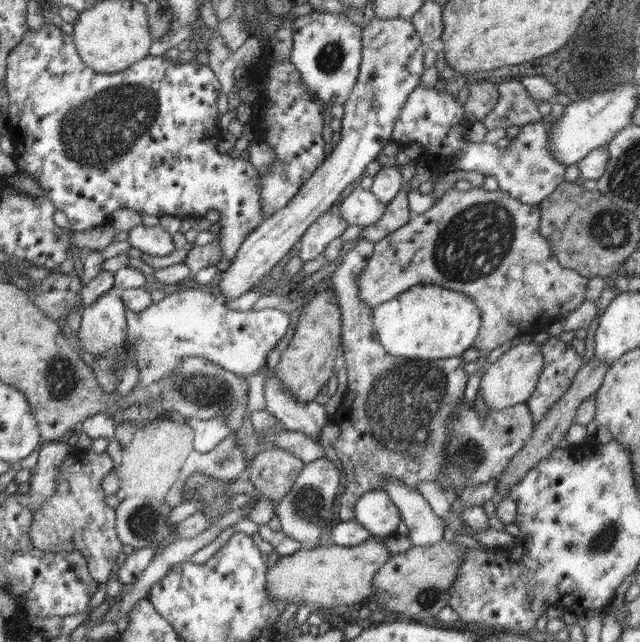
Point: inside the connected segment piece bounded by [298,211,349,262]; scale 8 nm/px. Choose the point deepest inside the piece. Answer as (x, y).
(324, 229)

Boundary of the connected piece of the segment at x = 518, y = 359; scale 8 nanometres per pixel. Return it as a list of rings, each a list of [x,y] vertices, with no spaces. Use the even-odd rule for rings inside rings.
[[[531,340],[524,341],[510,347],[498,360],[488,364],[481,378],[479,390],[487,406],[494,410],[514,407],[527,402],[529,396],[535,391],[537,380],[543,372],[544,359],[541,347]]]

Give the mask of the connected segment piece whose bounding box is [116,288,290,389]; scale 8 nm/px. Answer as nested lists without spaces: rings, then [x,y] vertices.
[[[183,288],[177,293],[165,296],[160,302],[154,302],[142,312],[125,310],[127,318],[127,343],[123,348],[123,354],[119,358],[116,370],[124,372],[128,360],[136,360],[140,369],[140,387],[157,384],[165,376],[172,374],[175,368],[186,358],[201,356],[214,364],[224,367],[238,376],[248,377],[256,374],[262,366],[266,365],[268,352],[274,350],[276,343],[290,328],[288,313],[276,309],[265,308],[258,311],[238,311],[228,308],[224,303],[212,295],[203,292],[201,289]]]

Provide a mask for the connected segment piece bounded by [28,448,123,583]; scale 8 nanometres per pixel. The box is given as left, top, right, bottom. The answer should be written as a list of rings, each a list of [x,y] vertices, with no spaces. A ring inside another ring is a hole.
[[[73,448],[72,454],[61,464],[60,480],[54,496],[38,506],[34,510],[32,525],[28,529],[28,537],[32,547],[50,553],[60,553],[62,551],[80,551],[86,559],[87,567],[91,577],[100,582],[106,583],[112,572],[120,553],[123,552],[123,545],[118,541],[116,533],[116,512],[114,508],[109,508],[105,502],[104,490],[102,489],[103,479],[113,472],[113,461],[108,453],[96,453],[93,450],[80,450]]]

